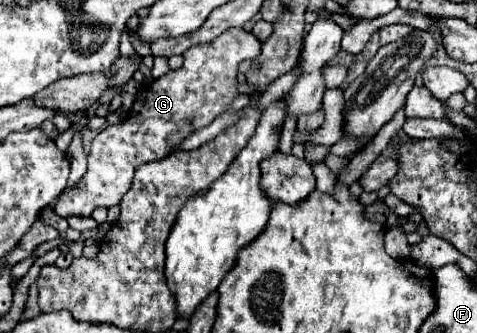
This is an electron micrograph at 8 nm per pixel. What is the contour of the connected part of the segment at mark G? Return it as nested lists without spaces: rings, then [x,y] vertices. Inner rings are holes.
[[[230,27],[214,41],[184,51],[184,65],[178,71],[168,71],[152,85],[138,91],[138,101],[126,121],[110,125],[98,133],[88,153],[86,175],[74,189],[60,195],[54,211],[60,217],[90,217],[96,207],[118,205],[122,195],[130,189],[138,165],[168,157],[178,149],[184,135],[210,125],[222,111],[226,111],[226,107],[238,97],[238,63],[258,57],[260,47],[262,43],[250,31],[244,31],[244,27]]]

